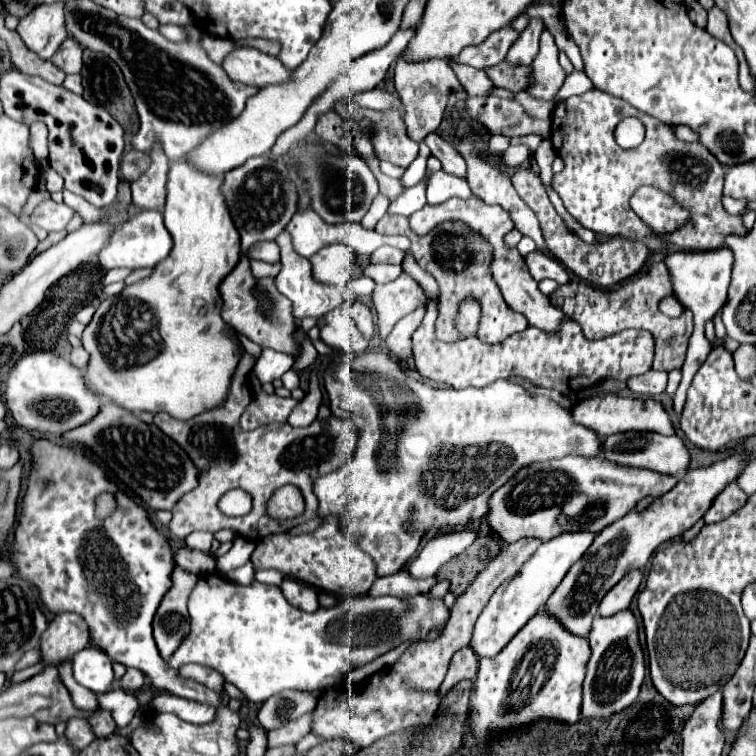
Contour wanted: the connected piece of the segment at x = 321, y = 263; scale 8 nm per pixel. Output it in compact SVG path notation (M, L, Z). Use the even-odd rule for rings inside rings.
M341 243L323 247L323 251L315 253L309 261L313 267L313 277L319 283L329 283L337 287L345 287L357 269L355 253L351 251L351 247Z

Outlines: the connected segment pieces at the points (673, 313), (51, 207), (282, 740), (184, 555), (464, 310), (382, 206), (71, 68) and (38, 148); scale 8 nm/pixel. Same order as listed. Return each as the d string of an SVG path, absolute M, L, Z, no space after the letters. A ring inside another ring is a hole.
M665 297L659 303L659 311L667 317L681 317L685 313L685 307L675 297Z
M45 201L39 207L33 209L33 213L27 217L29 225L39 225L45 231L63 231L73 217L73 209L69 209L65 203L55 203L55 201Z
M313 711L301 715L295 721L285 723L279 729L273 729L267 733L267 747L275 747L275 745L287 745L287 743L297 743L301 737L305 737L311 731L311 723L313 723Z
M183 547L177 551L175 561L179 567L183 567L187 573L195 573L195 575L207 575L213 573L215 569L215 559L209 557L207 553Z
M467 299L461 305L459 317L457 317L457 329L461 331L461 335L471 337L471 335L475 335L477 321L479 321L479 305L473 299Z
M379 193L379 195L373 199L371 209L367 211L367 215L363 217L363 221L361 221L361 223L363 223L365 227L371 227L371 229L373 229L373 227L377 225L377 221L385 215L387 207L389 207L389 199L387 199L385 195L381 195L381 193Z
M67 37L63 41L63 45L59 47L59 51L53 55L53 63L59 65L59 69L63 69L65 73L79 73L81 71L81 53L83 47L79 45L79 41L75 37Z
M43 123L31 125L31 149L37 159L47 159L49 154L48 130Z

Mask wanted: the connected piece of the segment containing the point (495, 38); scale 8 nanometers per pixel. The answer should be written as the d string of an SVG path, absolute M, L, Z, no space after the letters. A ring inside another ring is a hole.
M507 25L499 31L495 31L495 35L491 35L483 43L479 43L475 47L467 47L463 53L459 53L457 61L473 65L477 69L497 65L505 59L509 47L517 41L517 37L519 37L519 33L511 25Z

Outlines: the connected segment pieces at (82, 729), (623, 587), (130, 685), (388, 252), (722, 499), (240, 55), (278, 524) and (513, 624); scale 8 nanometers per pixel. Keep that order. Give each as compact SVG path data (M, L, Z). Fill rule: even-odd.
M73 717L73 719L67 721L65 737L73 743L75 749L85 749L95 739L95 735L91 733L91 727L89 727L87 719L81 719L81 717Z
M635 569L629 571L623 577L623 583L619 583L619 587L613 587L611 593L607 593L601 603L599 603L599 615L609 617L611 613L617 613L621 609L627 609L635 597L635 593L639 591L639 585L643 581L643 571Z
M127 669L127 673L115 681L115 687L113 689L127 689L127 691L137 691L145 685L147 677L139 671L139 669Z
M381 245L379 249L373 251L369 263L371 265L377 265L377 263L401 263L403 261L403 251L397 249L397 247L391 247L391 245Z
M731 483L731 487L727 487L723 493L719 493L719 497L711 505L709 513L705 513L703 521L719 523L719 521L727 519L729 515L733 515L735 511L739 511L745 503L747 503L747 495L743 493L743 489L737 483Z
M233 49L221 63L225 73L241 83L255 83L255 87L281 85L291 81L293 71L279 59L257 49Z
M243 353L243 357L239 359L239 367L231 377L229 395L223 405L207 409L187 421L175 419L167 413L155 415L155 425L189 455L195 469L199 471L197 487L187 495L183 495L171 511L173 513L171 535L181 541L193 531L217 533L221 529L231 529L237 535L257 543L267 535L285 533L295 525L301 525L313 519L319 505L311 487L313 479L323 473L331 473L339 469L343 463L347 463L347 459L351 459L357 447L355 425L351 421L335 419L335 417L329 417L325 421L313 421L309 427L301 427L301 429L295 429L287 423L281 423L281 425L273 423L273 425L259 427L255 431L243 431L239 427L239 419L249 405L247 375L253 363L255 359L249 353ZM283 485L299 487L305 499L303 515L287 521L273 519L267 513L267 503L271 495ZM235 487L251 493L253 497L253 509L245 517L227 517L217 507L217 501L221 499L221 495Z
M573 531L573 533L563 533L563 535L557 535L555 539L545 541L529 557L529 561L525 561L521 571L515 577L507 579L485 605L483 613L479 615L479 619L475 623L475 631L473 631L473 637L469 643L473 647L473 651L481 657L499 653L511 641L511 637L531 619L531 615L535 615L535 611L547 603L547 599L555 591L555 587L567 575L569 567L585 555L585 551L591 547L591 543L595 541L597 535L599 533L591 533L591 531Z

